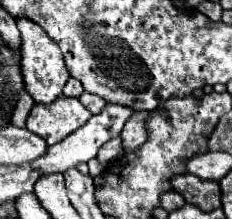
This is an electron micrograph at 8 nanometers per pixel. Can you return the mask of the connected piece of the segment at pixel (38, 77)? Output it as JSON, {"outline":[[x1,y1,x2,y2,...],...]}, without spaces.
{"outline":[[17,19,17,27,21,31,21,73,23,73,25,89,29,91,35,103,41,105,53,103,63,93,63,87,69,79,69,71,63,63,63,55,57,43,49,35,45,35,45,31,37,23,31,23,29,19]]}

